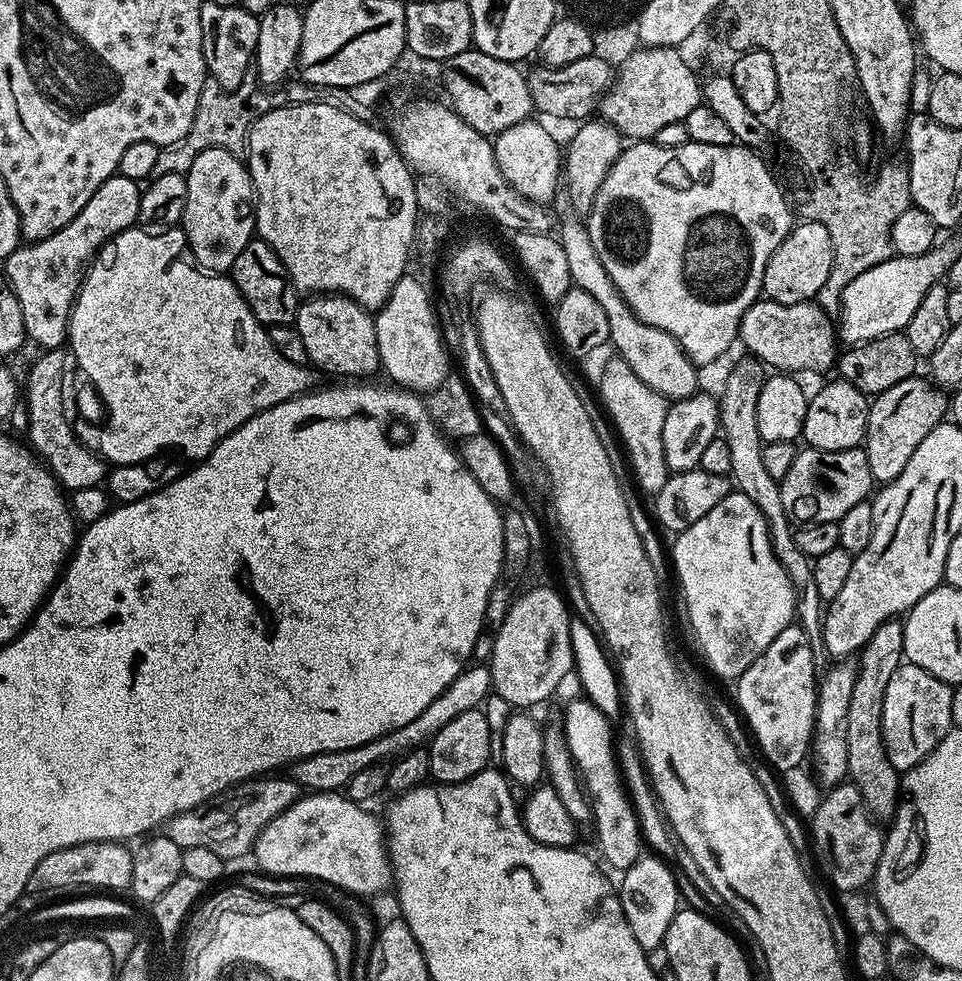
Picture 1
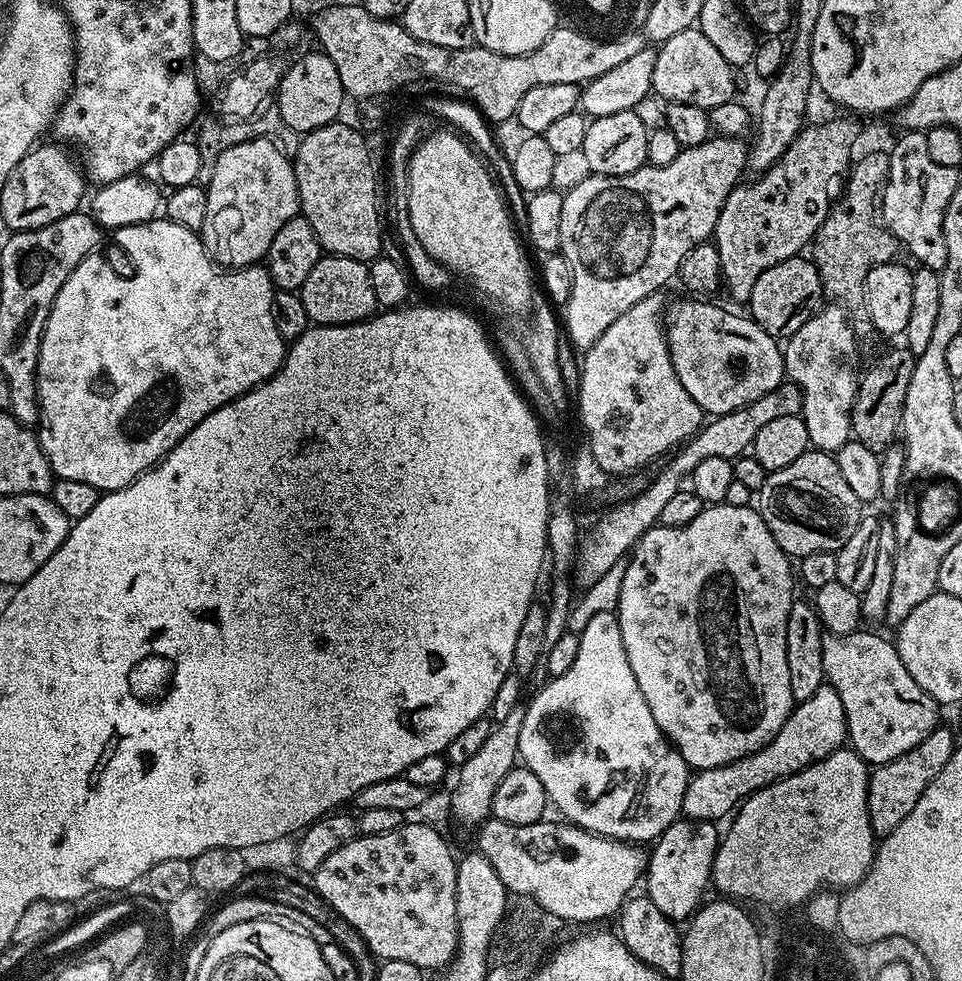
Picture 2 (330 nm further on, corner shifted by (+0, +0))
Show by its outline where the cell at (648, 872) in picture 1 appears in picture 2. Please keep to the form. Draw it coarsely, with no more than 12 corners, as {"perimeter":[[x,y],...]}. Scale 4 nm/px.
{"perimeter":[[673,822],[648,857],[646,895],[666,920],[701,907],[718,831]]}

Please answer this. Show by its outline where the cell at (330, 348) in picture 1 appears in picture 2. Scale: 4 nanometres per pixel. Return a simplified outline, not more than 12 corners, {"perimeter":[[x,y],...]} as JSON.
{"perimeter":[[321,255],[298,290],[313,325],[377,311],[369,265]]}

